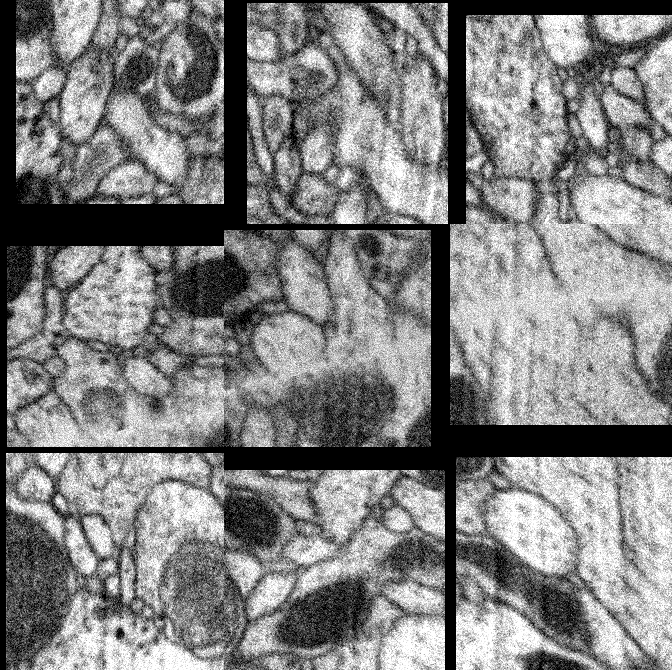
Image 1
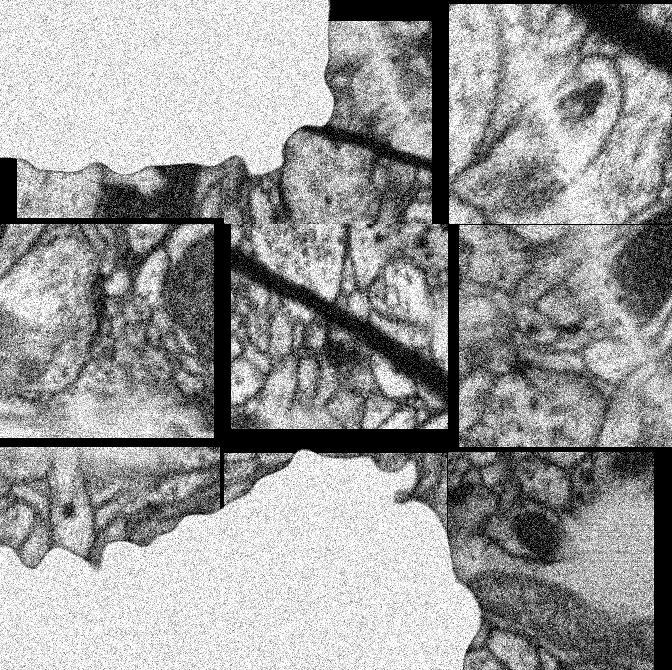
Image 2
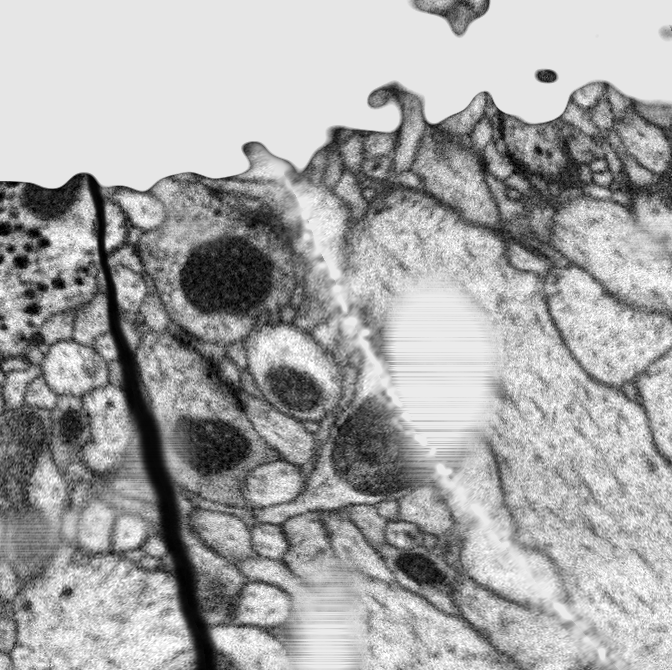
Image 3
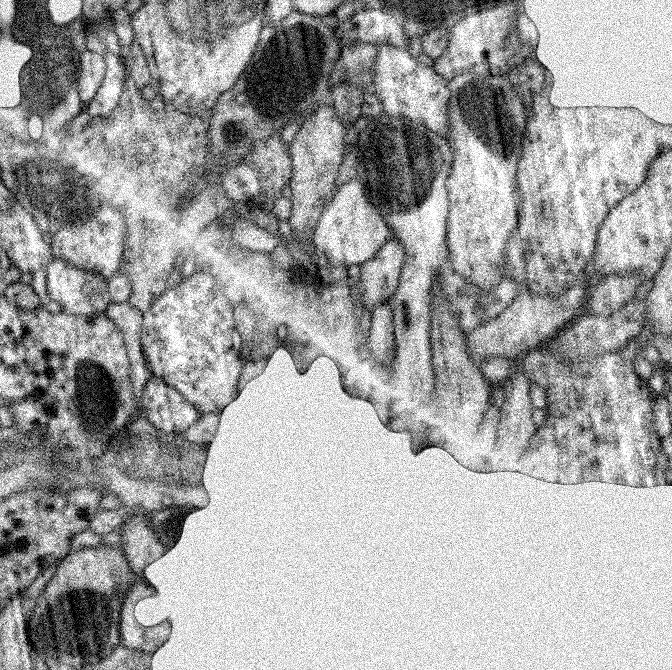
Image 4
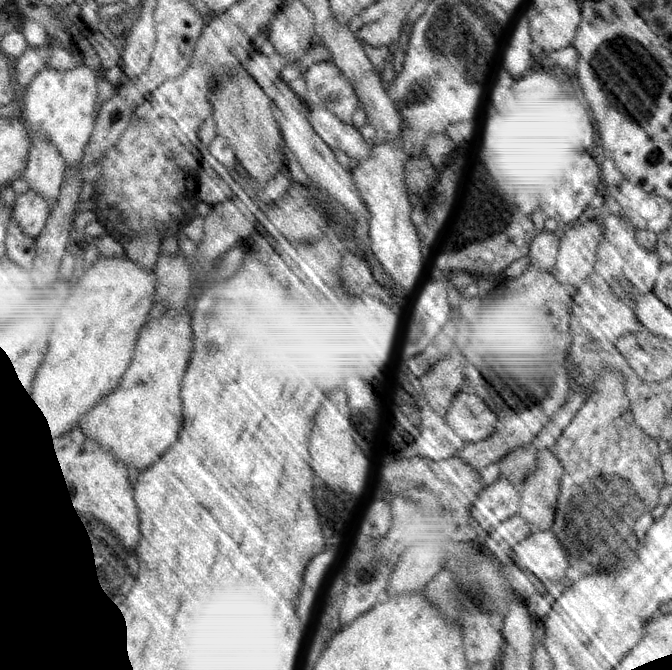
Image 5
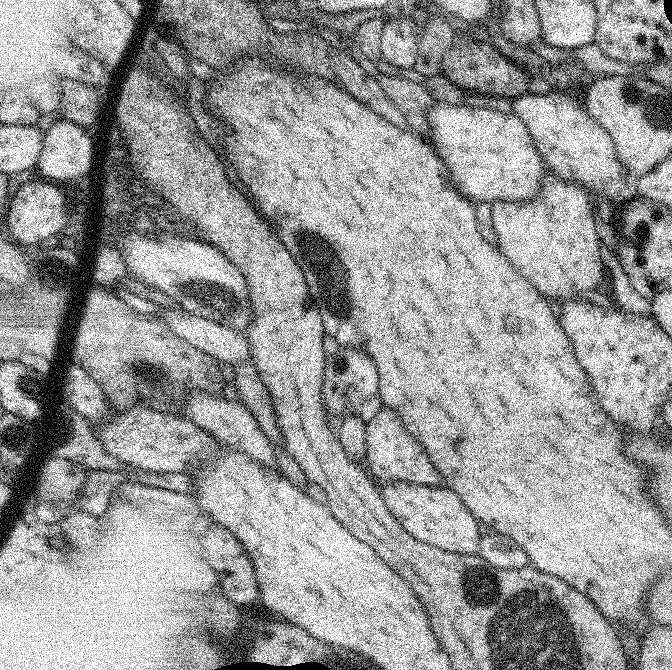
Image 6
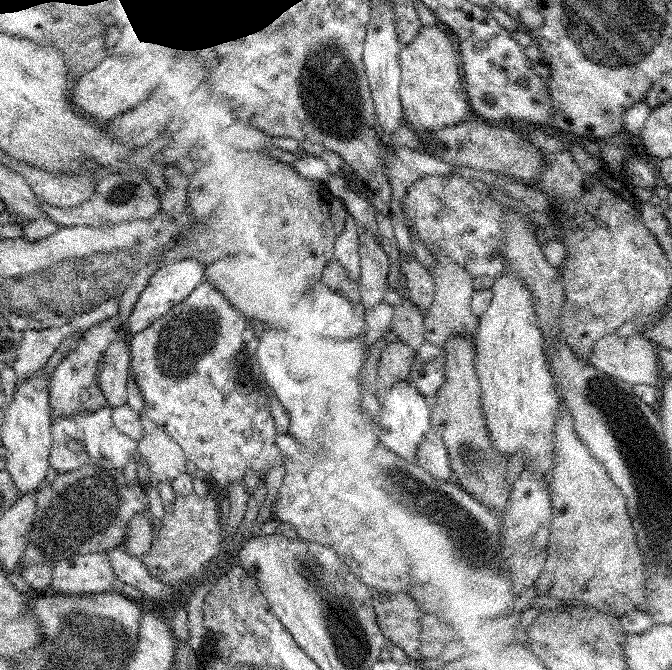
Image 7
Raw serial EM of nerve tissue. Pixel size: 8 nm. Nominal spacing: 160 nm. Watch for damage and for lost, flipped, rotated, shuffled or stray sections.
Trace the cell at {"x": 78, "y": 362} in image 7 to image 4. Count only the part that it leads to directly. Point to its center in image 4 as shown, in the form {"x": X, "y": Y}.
{"x": 81, "y": 291}

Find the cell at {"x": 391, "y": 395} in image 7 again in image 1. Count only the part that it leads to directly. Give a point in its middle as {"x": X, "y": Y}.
{"x": 348, "y": 219}

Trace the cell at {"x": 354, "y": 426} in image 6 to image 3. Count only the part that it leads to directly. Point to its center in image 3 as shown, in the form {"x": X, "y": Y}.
{"x": 417, "y": 506}

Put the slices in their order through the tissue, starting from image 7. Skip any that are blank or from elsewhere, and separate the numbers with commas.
7, 2, 4, 1, 5, 3, 6

